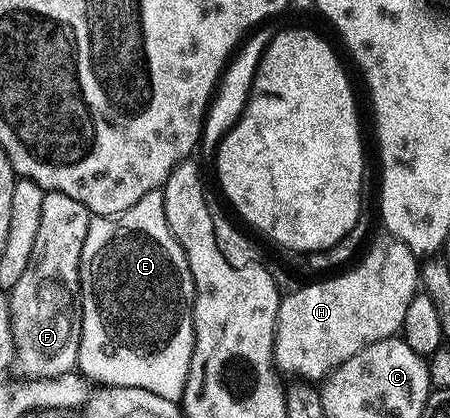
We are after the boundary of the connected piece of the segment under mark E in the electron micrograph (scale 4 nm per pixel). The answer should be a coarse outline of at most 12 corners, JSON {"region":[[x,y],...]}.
{"region":[[160,190],[93,217],[80,257],[84,378],[183,399],[190,280]]}

